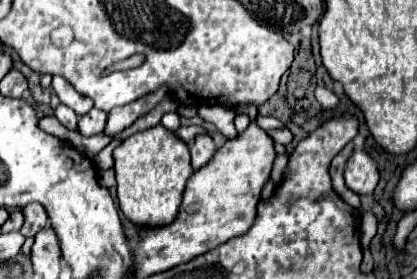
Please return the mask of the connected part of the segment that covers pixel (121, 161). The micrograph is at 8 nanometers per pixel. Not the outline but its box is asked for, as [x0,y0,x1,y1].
[113,125,215,227]

